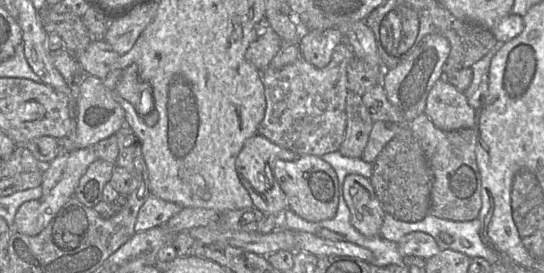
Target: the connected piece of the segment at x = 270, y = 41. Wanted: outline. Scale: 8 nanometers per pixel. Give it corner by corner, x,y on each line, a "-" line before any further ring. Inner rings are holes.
266,18
253,28
253,39
246,50
246,59
258,70
266,69
282,46
282,40

